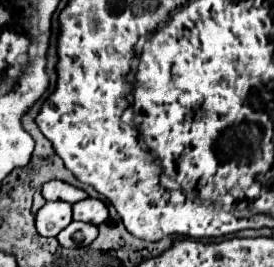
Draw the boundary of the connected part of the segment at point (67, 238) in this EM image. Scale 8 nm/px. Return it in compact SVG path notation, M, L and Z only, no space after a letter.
M71 222L59 236L59 244L65 248L89 246L97 238L97 226L85 226L85 222Z

